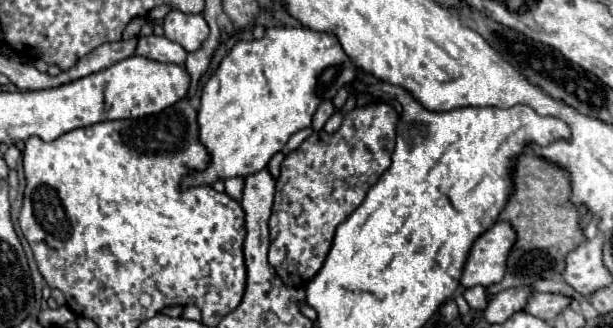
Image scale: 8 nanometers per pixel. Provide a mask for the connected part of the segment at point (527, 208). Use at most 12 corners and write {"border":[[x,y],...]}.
{"border":[[519,156],[499,220],[517,242],[511,286],[559,278],[585,240],[567,170]]}

